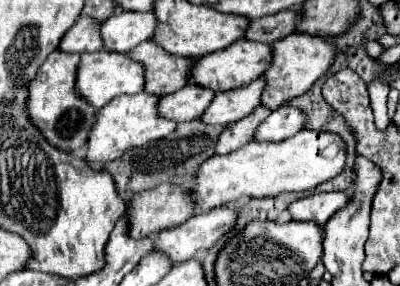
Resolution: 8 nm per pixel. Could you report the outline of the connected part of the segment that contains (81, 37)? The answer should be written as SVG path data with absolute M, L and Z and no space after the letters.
M80 16L76 24L64 34L60 40L58 50L68 54L84 54L84 52L96 52L102 48L102 38L98 34L100 22L92 20L88 16Z

